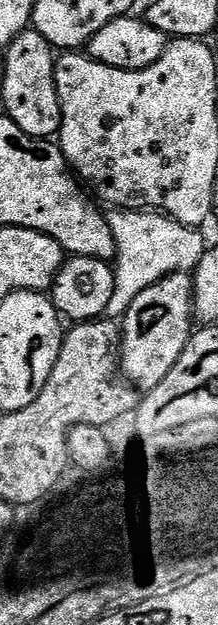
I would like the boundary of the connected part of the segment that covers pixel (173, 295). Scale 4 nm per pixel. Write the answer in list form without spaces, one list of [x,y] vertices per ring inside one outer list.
[[[175,273],[146,287],[146,291],[142,291],[142,295],[130,303],[119,326],[119,372],[137,390],[147,391],[158,387],[158,383],[170,375],[174,363],[178,363],[194,332],[191,276],[188,273]]]

